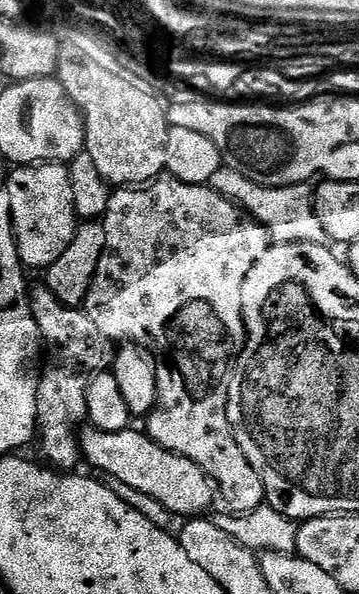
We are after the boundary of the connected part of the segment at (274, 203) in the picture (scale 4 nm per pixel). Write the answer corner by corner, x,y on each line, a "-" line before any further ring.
223,166
210,181
216,192
235,201
243,210
254,216
270,232
272,239
281,244
313,243
315,246
331,248
333,242
321,226
321,218
315,212
313,188
310,183
289,184
286,188
270,188
250,180
238,167

